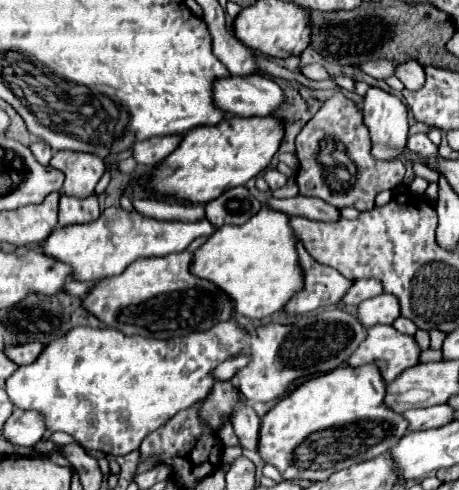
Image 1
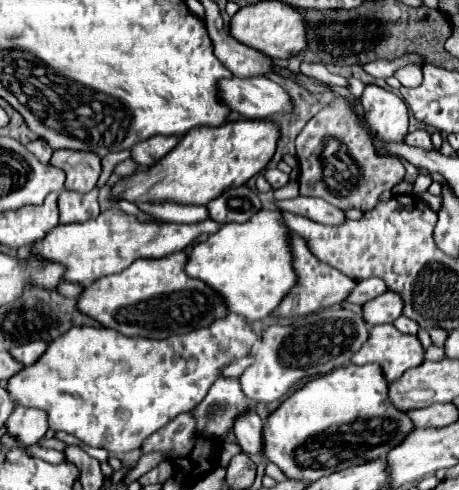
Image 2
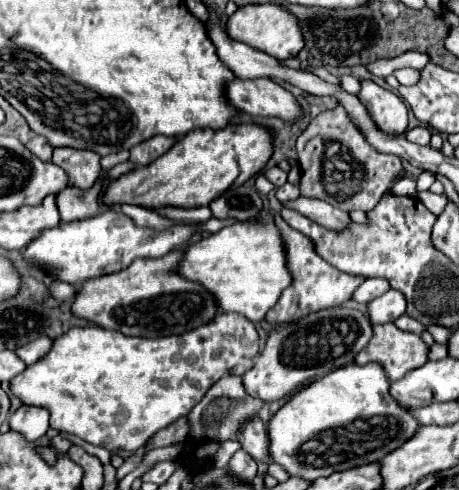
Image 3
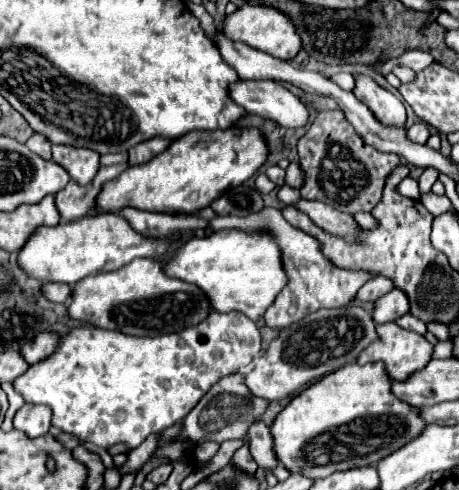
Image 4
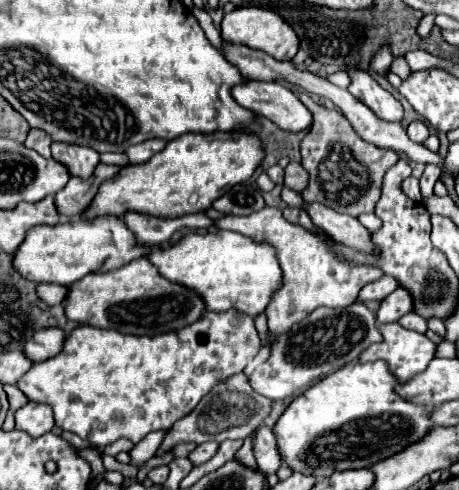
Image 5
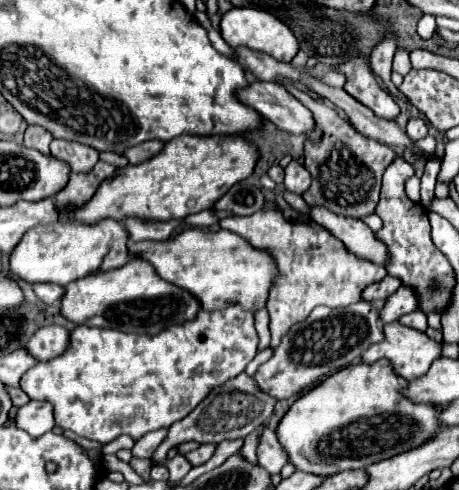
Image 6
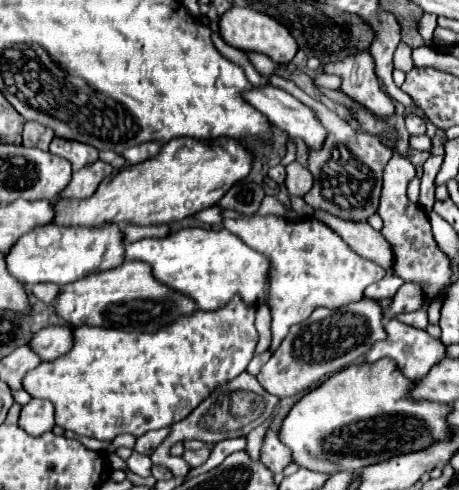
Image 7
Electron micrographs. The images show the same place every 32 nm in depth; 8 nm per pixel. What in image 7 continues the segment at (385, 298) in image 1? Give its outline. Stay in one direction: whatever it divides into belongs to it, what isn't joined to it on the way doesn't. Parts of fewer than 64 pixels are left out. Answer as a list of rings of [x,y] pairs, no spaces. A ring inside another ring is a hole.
[[[406,282],[400,292],[396,292],[388,312],[386,312],[386,318],[394,318],[394,312],[412,312],[412,310],[420,310],[424,308],[424,286],[418,284],[418,282]]]

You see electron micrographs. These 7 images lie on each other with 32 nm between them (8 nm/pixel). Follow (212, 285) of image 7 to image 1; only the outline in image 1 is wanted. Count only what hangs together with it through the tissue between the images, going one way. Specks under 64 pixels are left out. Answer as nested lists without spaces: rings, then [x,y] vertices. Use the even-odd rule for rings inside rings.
[[[262,208],[252,220],[240,226],[222,226],[216,230],[200,248],[192,254],[190,274],[212,282],[224,294],[230,296],[236,314],[242,314],[250,320],[262,320],[274,312],[278,312],[290,298],[302,288],[302,270],[298,268],[298,254],[296,254],[296,234],[288,224],[288,216],[278,210]]]

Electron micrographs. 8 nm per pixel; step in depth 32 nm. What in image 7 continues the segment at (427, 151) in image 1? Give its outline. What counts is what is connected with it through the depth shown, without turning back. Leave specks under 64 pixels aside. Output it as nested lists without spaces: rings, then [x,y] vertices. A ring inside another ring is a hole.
[[[406,114],[404,122],[406,122],[406,130],[408,130],[410,134],[424,134],[424,132],[426,132],[424,120],[422,120],[420,116],[416,116],[416,114]]]

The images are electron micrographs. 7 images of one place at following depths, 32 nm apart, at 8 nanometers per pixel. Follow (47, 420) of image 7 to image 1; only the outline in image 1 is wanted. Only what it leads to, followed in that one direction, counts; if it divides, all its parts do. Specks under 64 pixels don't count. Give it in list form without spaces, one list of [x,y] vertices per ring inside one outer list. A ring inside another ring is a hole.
[[[16,408],[4,424],[2,438],[6,438],[16,446],[34,446],[44,436],[44,432],[46,424],[40,412]]]

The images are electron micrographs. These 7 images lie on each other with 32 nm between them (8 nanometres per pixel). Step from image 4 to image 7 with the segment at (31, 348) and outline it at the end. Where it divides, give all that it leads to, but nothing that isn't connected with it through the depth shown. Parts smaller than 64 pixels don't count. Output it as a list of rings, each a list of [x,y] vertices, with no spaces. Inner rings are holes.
[[[68,326],[42,328],[40,332],[34,334],[30,344],[32,344],[32,350],[42,360],[56,360],[58,356],[64,356],[72,350],[72,346],[74,346],[72,328],[68,328]]]

